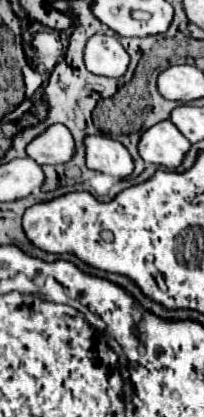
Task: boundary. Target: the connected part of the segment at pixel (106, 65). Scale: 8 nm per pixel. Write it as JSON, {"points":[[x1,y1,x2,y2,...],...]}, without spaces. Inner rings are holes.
{"points":[[98,33,86,43,84,61,86,61,88,71,92,71,94,75,118,79,126,73,130,55,126,53,126,49,120,45,116,37]]}

